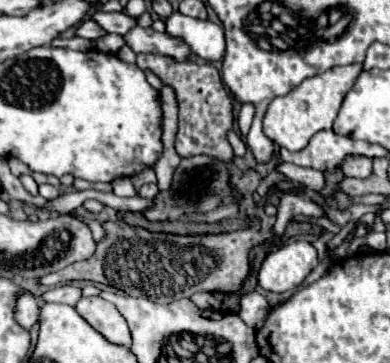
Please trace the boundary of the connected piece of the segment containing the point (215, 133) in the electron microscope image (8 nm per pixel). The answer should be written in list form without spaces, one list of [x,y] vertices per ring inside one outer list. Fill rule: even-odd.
[[[138,54],[136,62],[142,70],[150,68],[164,84],[170,84],[176,90],[180,104],[180,128],[176,136],[176,152],[180,158],[206,154],[214,156],[222,162],[230,162],[234,152],[226,138],[226,132],[232,128],[232,100],[220,80],[218,70],[212,64],[196,64],[196,62],[178,62],[170,56],[158,54]]]

